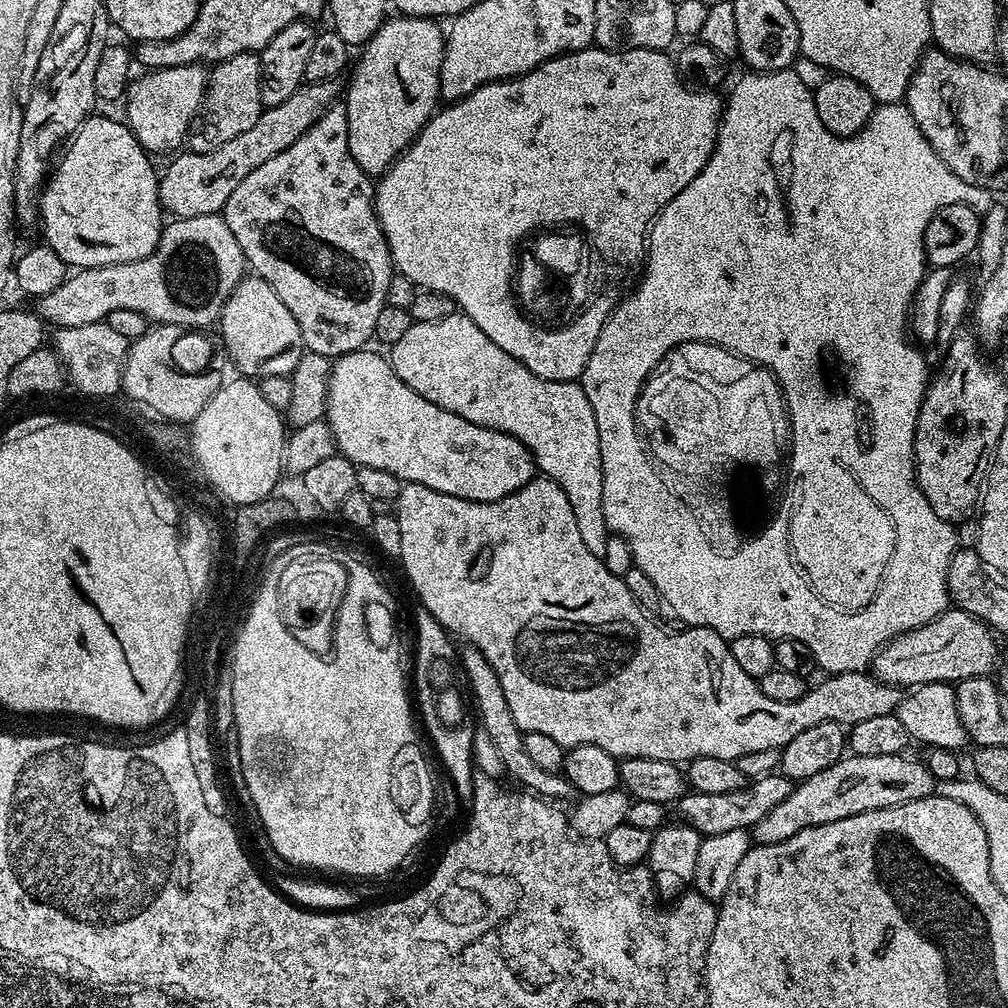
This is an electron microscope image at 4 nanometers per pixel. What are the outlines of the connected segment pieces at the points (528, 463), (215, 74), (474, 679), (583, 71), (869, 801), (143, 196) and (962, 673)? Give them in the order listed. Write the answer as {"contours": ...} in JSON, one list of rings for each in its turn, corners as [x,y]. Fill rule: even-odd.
{"contours":[[[[372,351],[351,352],[339,357],[332,366],[326,419],[339,455],[361,468],[374,466],[374,470],[390,470],[390,474],[402,482],[430,486],[430,490],[454,494],[474,502],[494,502],[498,498],[506,498],[506,494],[514,494],[514,490],[534,479],[538,472],[536,463],[532,461],[528,448],[518,442],[518,438],[493,428],[478,426],[474,422],[466,422],[466,418],[458,418],[458,414],[450,414],[450,410],[434,406],[434,402],[422,398],[422,394],[410,390],[410,386],[398,378],[385,357],[383,360]]],[[[255,52],[234,54],[234,58],[226,58],[211,65],[208,72],[208,87],[204,89],[204,102],[198,113],[198,119],[190,129],[186,144],[193,152],[209,152],[222,142],[230,142],[230,138],[238,138],[238,134],[246,134],[254,122],[258,122],[260,113],[265,109],[260,89],[260,57]]],[[[468,646],[465,649],[464,653],[462,651],[459,653],[458,664],[464,667],[464,676],[468,679],[469,686],[472,687],[470,700],[471,703],[472,700],[476,703],[476,712],[480,715],[479,727],[494,741],[494,746],[498,749],[498,755],[502,757],[502,766],[505,773],[509,777],[512,775],[517,780],[515,783],[521,789],[549,802],[561,802],[560,800],[566,799],[568,795],[573,795],[572,784],[563,774],[541,770],[530,758],[530,754],[526,754],[524,733],[514,722],[514,714],[510,714],[510,706],[506,702],[506,694],[502,694],[502,684],[498,682],[494,666],[490,666],[490,662],[477,648]]],[[[589,46],[582,49],[580,52],[567,52],[564,56],[555,56],[552,60],[547,60],[545,64],[538,65],[530,72],[525,72],[523,76],[513,76],[511,80],[495,80],[489,84],[483,84],[481,88],[476,88],[470,94],[466,94],[460,100],[451,101],[447,106],[441,107],[439,110],[432,113],[429,120],[424,123],[416,139],[412,145],[408,147],[408,151],[401,154],[394,163],[389,166],[388,171],[383,176],[379,177],[376,189],[376,213],[380,219],[382,230],[386,234],[386,242],[390,246],[390,254],[395,271],[399,275],[410,278],[410,282],[416,284],[417,289],[427,290],[429,292],[437,292],[438,294],[446,294],[455,302],[457,309],[463,315],[469,316],[474,322],[474,326],[478,326],[478,330],[482,330],[482,334],[486,334],[486,338],[490,338],[490,342],[494,342],[494,346],[502,346],[502,350],[506,350],[506,354],[510,354],[510,358],[518,358],[522,362],[522,366],[526,366],[526,370],[530,370],[530,374],[538,374],[538,378],[546,378],[547,380],[571,380],[579,381],[583,377],[586,370],[586,362],[590,362],[590,354],[594,354],[594,342],[592,341],[592,332],[600,332],[594,330],[594,326],[603,326],[602,322],[580,322],[580,325],[575,325],[572,328],[558,329],[548,328],[546,331],[536,332],[536,329],[528,328],[528,324],[524,324],[524,320],[520,320],[520,316],[516,316],[516,311],[512,309],[512,300],[508,300],[508,256],[512,256],[512,244],[516,244],[516,236],[520,236],[520,232],[528,232],[528,228],[532,228],[532,224],[548,224],[552,220],[572,220],[582,217],[588,225],[598,226],[604,222],[608,226],[608,230],[604,230],[600,237],[602,242],[602,250],[605,257],[610,258],[612,266],[627,266],[630,264],[641,263],[642,257],[646,252],[646,233],[651,229],[652,221],[659,216],[661,210],[668,207],[668,203],[674,200],[678,194],[682,194],[682,190],[686,190],[686,186],[690,186],[690,182],[694,182],[694,178],[698,178],[698,174],[707,166],[710,154],[716,149],[716,139],[720,137],[720,117],[724,114],[724,104],[715,95],[712,90],[701,90],[696,86],[689,86],[682,79],[679,72],[676,71],[676,66],[673,57],[667,51],[658,48],[626,48],[623,50],[609,50],[607,48],[597,48]]],[[[851,754],[845,755],[834,766],[826,766],[814,778],[799,781],[793,787],[791,794],[782,798],[762,822],[751,829],[750,836],[756,844],[773,844],[774,842],[786,842],[786,838],[794,838],[798,830],[806,830],[810,826],[822,826],[826,822],[838,822],[838,818],[850,818],[854,814],[862,814],[866,810],[878,810],[905,804],[911,800],[917,800],[923,796],[933,795],[934,781],[927,763],[916,760],[907,760],[907,755],[883,756],[882,758],[862,758]]],[[[93,114],[82,122],[63,152],[40,193],[38,224],[44,227],[43,239],[48,247],[62,258],[64,264],[76,270],[125,264],[149,256],[158,246],[162,231],[161,177],[152,165],[153,157],[144,151],[132,129],[123,119],[111,120],[108,116]]],[[[950,606],[930,622],[926,622],[909,632],[898,634],[889,644],[883,644],[877,650],[876,656],[871,662],[870,672],[882,683],[892,684],[895,688],[901,690],[911,690],[920,684],[929,684],[930,682],[952,684],[966,678],[992,676],[1001,663],[1001,661],[999,662],[1000,648],[996,643],[998,643],[998,637],[987,624],[982,623],[977,616],[972,616],[969,612],[963,612],[961,608]]]]}

